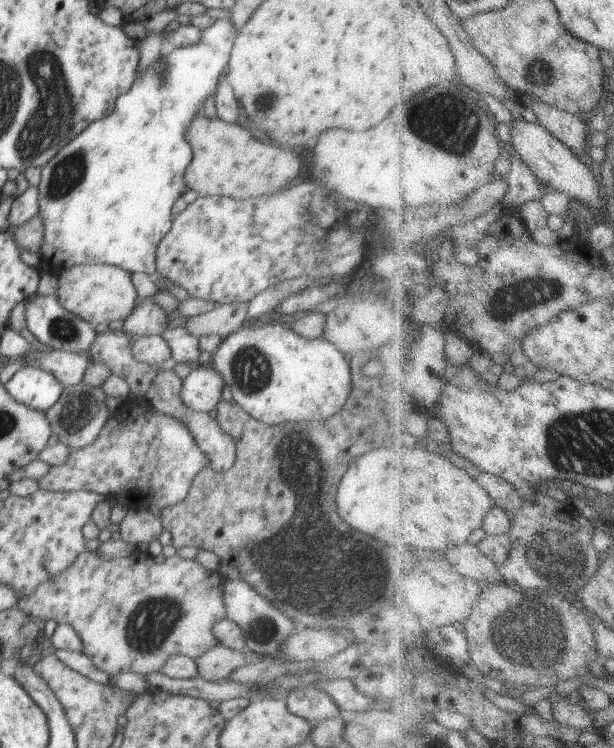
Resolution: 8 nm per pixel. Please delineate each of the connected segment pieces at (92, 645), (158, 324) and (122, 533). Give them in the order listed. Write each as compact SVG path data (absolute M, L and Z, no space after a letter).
M82 552L76 560L66 569L61 575L42 583L31 595L18 600L17 605L20 610L28 613L34 620L37 618L52 619L56 623L64 623L70 625L75 633L80 637L81 652L92 664L108 674L108 676L116 676L118 673L136 672L138 674L146 675L150 672L158 672L161 666L174 655L184 655L192 660L196 660L202 653L207 650L216 648L217 640L213 635L213 626L225 618L225 608L223 605L223 578L219 570L212 568L204 568L203 564L198 560L188 560L175 554L174 556L166 557L164 562L155 562L154 558L148 554L132 554L134 558L129 557L114 557L112 559L100 558L96 552Z
M146 298L137 310L127 316L124 332L133 338L160 334L166 326L166 314L160 310L151 298Z
M147 508L129 509L123 521L117 526L116 537L124 542L148 544L159 538L163 527L161 519Z

